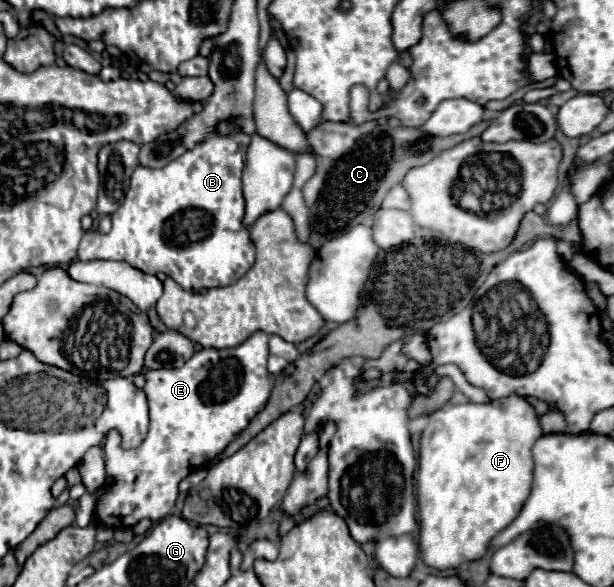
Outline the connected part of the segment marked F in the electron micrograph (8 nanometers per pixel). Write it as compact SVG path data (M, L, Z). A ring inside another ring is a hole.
M508 395L488 403L444 405L428 415L428 425L420 437L416 479L420 551L428 567L450 569L464 561L480 559L490 539L516 519L532 485L532 445L542 435L544 431L534 407L520 395Z

